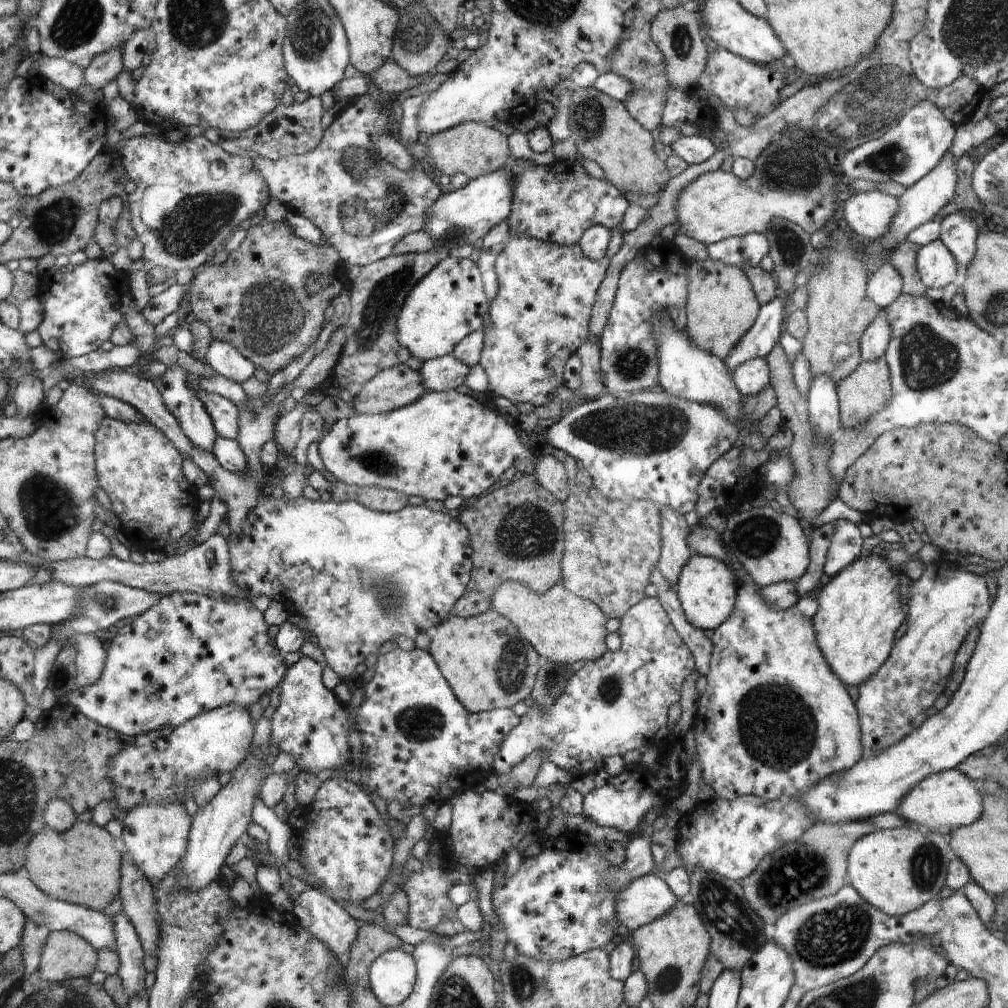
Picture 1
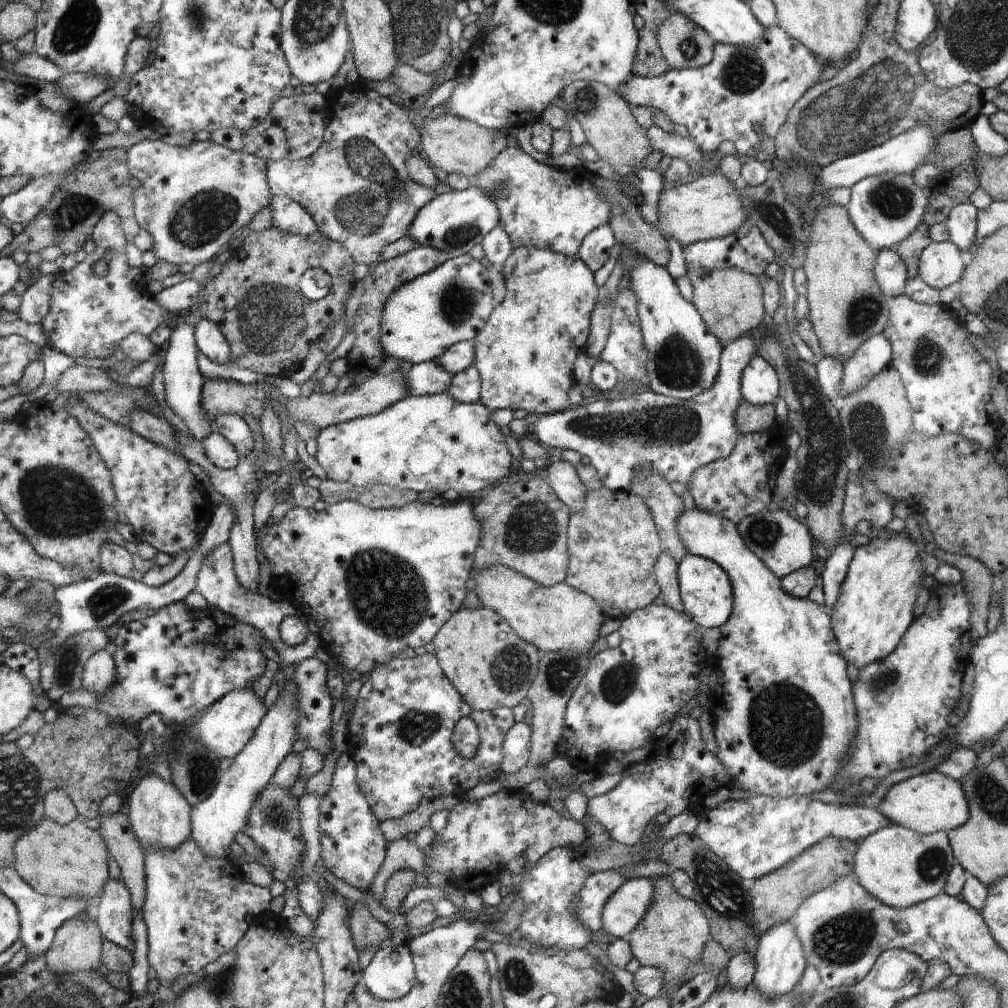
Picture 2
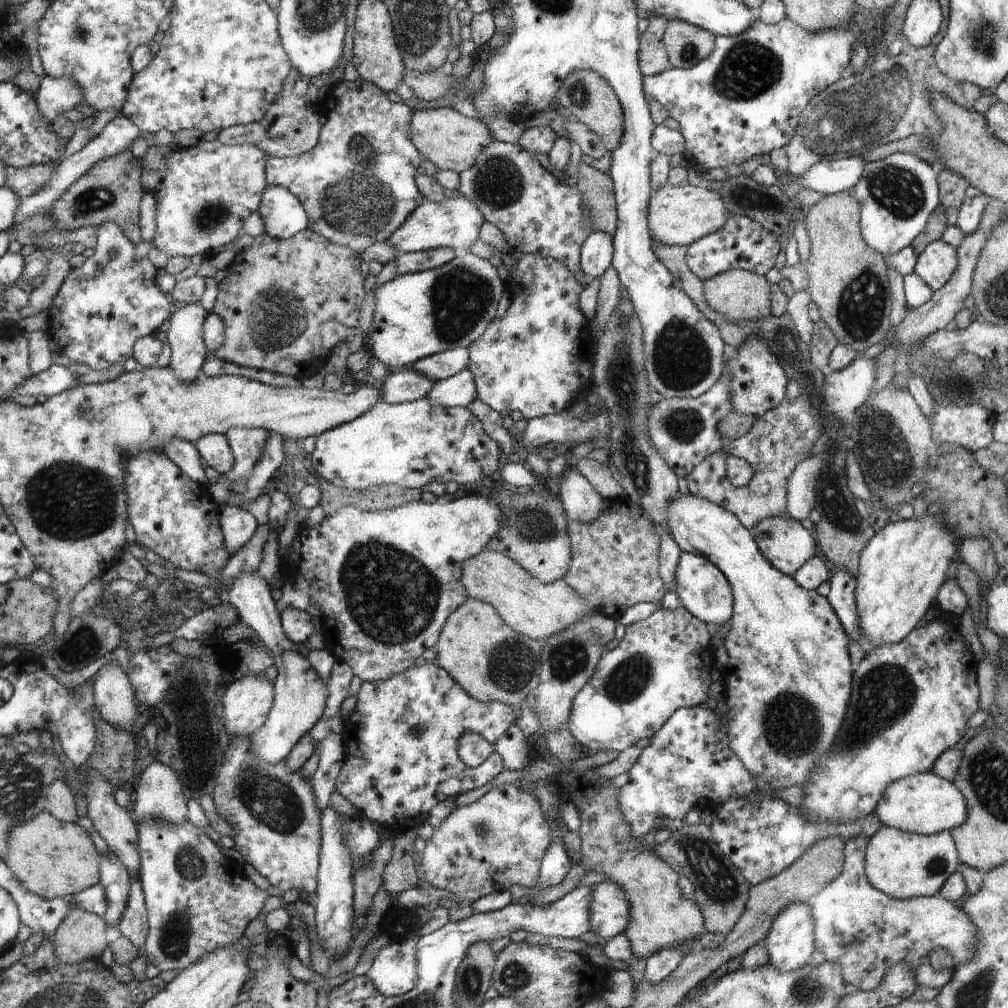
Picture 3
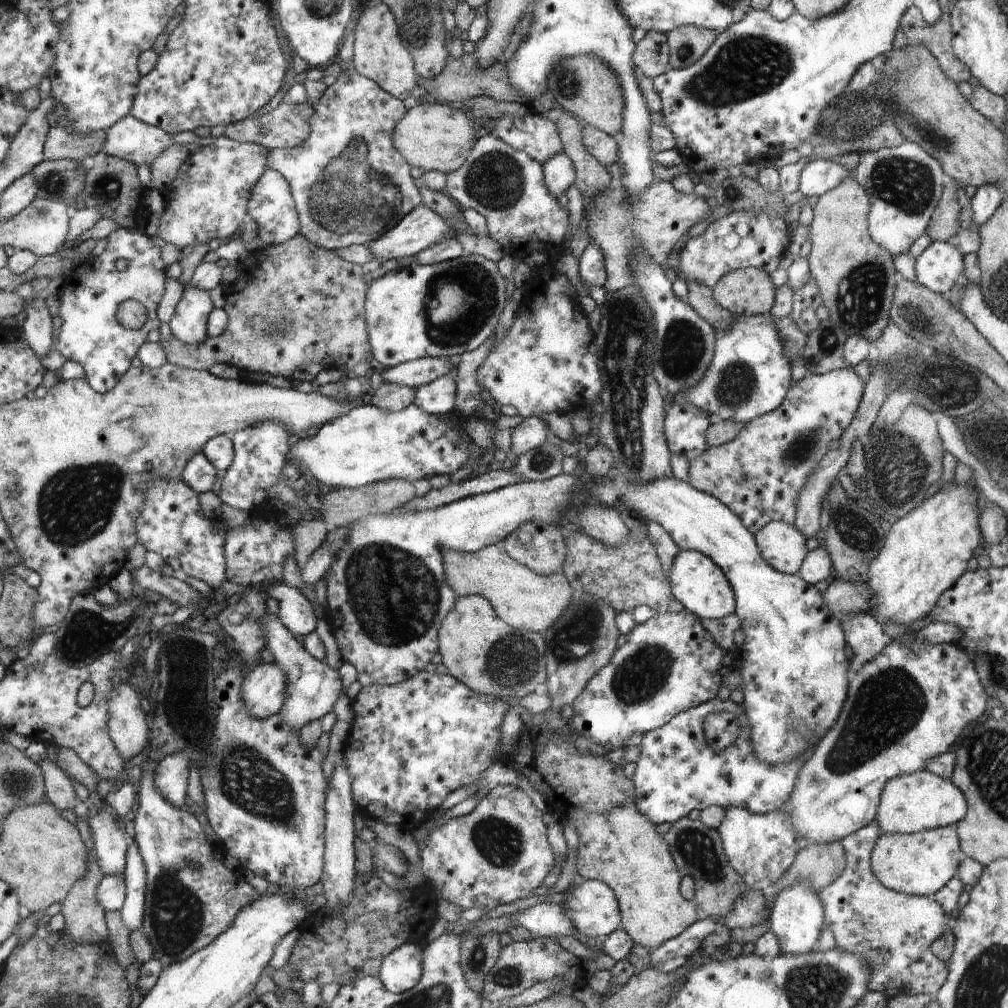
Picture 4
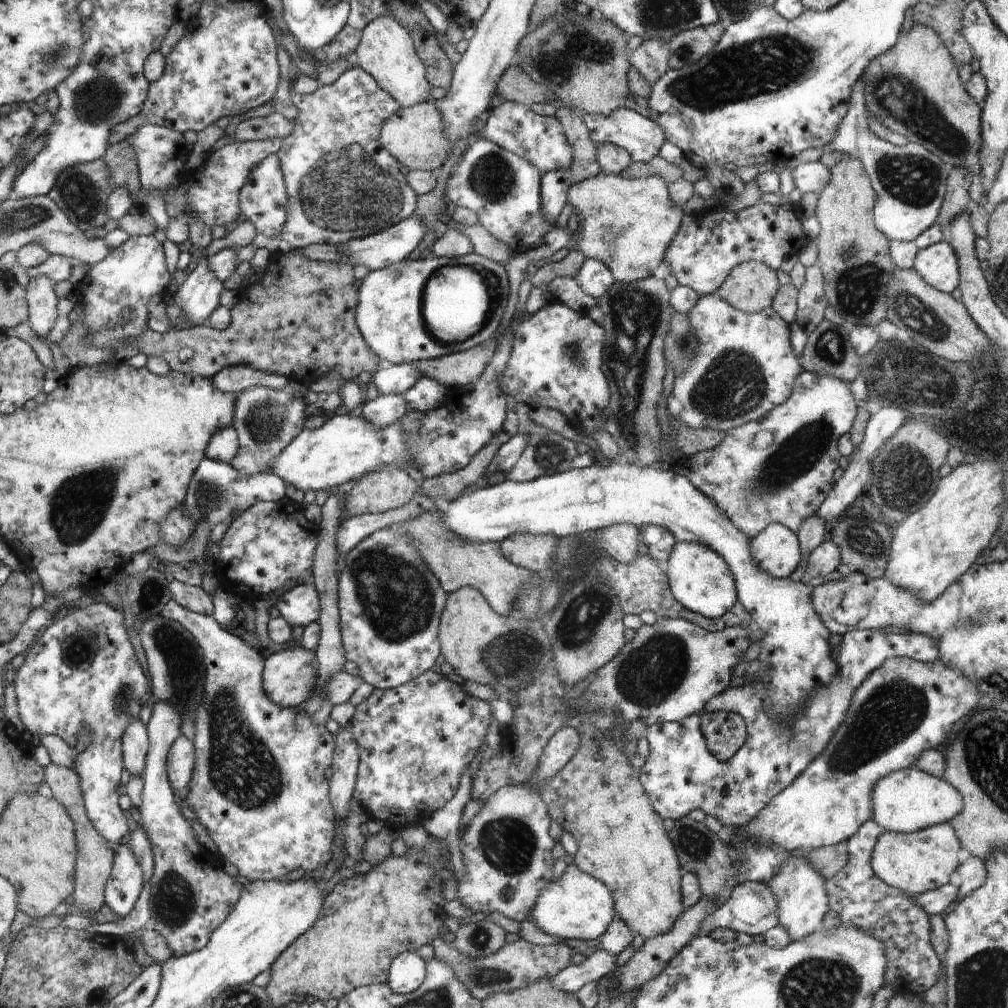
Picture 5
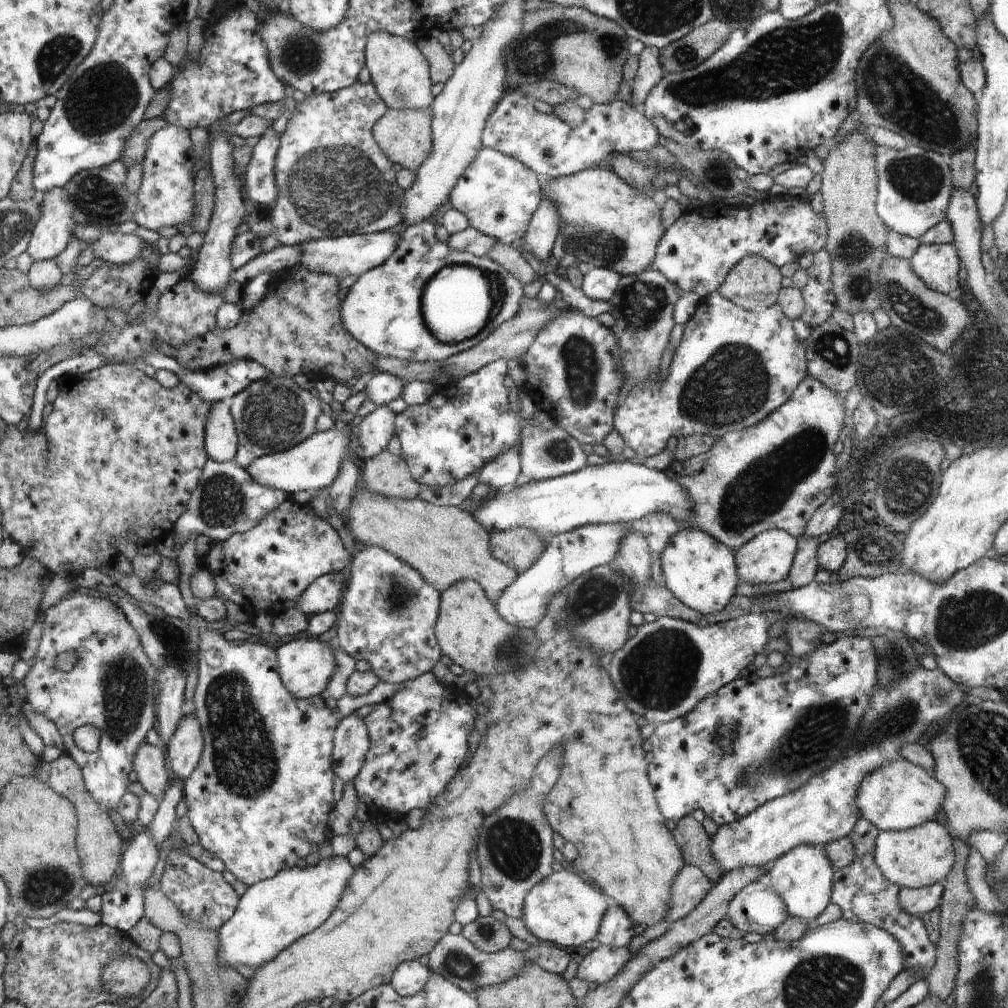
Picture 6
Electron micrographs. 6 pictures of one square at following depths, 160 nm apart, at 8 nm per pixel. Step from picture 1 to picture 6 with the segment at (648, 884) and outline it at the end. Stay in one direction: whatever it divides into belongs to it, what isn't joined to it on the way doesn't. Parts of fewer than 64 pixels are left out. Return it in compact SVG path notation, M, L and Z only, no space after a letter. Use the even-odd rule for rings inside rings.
M565 864L562 870L554 872L552 877L545 878L529 890L524 902L523 924L530 934L540 940L568 950L596 936L608 908L606 901L608 900L602 898L602 892L589 876L580 874Z

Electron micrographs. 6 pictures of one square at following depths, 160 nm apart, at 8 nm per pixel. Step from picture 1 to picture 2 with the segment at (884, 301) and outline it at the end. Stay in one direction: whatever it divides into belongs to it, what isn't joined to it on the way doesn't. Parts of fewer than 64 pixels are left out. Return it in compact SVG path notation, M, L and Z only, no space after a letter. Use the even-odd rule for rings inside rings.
M896 249L878 251L874 274L881 291L890 298L902 294L908 280L906 265Z

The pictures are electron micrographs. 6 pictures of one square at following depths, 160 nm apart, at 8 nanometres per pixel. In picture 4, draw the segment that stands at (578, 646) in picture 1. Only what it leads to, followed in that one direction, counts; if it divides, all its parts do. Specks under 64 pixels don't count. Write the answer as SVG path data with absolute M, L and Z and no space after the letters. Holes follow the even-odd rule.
M499 544L488 545L475 553L446 549L443 558L445 578L458 597L482 595L489 599L497 614L515 629L543 634L562 616L573 598L574 588L564 572L539 575L514 559Z

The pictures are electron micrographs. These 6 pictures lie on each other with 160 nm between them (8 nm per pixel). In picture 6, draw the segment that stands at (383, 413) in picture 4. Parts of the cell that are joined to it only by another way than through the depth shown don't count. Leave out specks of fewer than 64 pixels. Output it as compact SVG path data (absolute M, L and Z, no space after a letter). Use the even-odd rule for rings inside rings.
M333 427L325 432L318 431L288 450L262 455L252 461L246 470L257 483L284 491L291 497L298 490L313 492L331 486L340 473L342 461L350 455L356 455L357 460L361 461L352 435Z

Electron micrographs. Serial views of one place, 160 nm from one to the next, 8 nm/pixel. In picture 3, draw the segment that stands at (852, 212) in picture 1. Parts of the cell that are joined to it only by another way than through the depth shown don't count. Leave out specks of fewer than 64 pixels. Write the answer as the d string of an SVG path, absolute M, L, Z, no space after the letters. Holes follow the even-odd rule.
M906 151L866 163L860 180L852 188L861 206L861 235L866 244L884 257L912 245L932 211L940 205L938 175L942 170L942 163L932 164Z

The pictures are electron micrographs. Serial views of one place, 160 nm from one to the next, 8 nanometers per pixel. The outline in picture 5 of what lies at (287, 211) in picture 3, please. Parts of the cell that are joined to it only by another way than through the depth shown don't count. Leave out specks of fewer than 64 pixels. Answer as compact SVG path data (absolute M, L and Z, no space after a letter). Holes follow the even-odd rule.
M272 153L257 164L253 172L250 173L248 184L241 190L241 218L252 222L260 235L277 235L286 222L286 203L287 192L285 191L284 172L281 170L281 160L277 153Z

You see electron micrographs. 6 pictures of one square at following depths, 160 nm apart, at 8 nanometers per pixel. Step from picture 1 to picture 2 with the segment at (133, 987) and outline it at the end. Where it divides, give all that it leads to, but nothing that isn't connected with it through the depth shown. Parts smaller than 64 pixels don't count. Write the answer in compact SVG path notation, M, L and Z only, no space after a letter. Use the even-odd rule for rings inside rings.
M110 877L98 902L98 916L95 919L102 934L109 941L132 951L133 918L134 908L129 888L121 878Z

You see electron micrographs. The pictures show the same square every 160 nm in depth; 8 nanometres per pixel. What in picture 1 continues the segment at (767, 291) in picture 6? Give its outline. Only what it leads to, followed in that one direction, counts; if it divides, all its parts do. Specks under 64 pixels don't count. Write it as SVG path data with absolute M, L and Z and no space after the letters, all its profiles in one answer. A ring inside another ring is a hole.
M710 258L701 261L687 259L687 263L684 262L684 264L688 281L687 303L684 308L687 313L685 330L699 347L724 360L728 353L738 344L740 338L754 324L761 304L758 302L755 292L751 288L749 278L742 268Z

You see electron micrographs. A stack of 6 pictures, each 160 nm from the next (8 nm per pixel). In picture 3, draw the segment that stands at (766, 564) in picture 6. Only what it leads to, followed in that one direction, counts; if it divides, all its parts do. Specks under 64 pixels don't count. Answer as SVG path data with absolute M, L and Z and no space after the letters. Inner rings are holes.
M789 514L762 519L749 530L764 558L782 574L793 577L796 571L815 554L814 535Z

